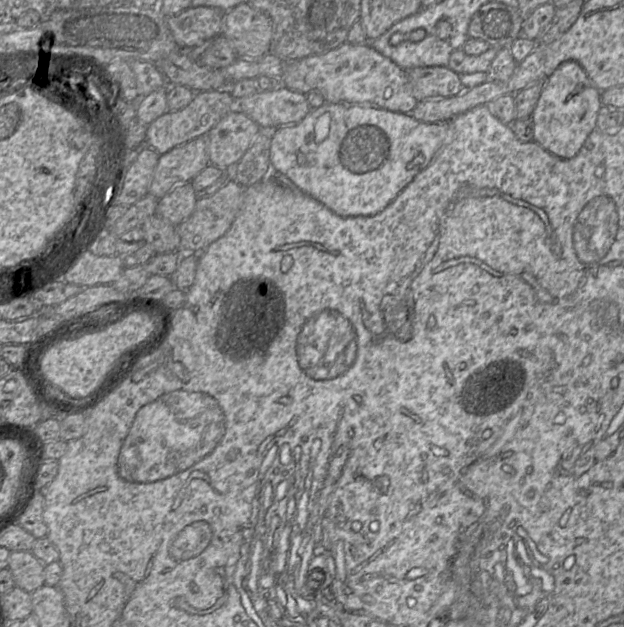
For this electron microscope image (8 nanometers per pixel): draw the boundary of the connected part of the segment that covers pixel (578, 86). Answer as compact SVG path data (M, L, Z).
M573 60L563 62L546 79L539 99L530 116L533 122L533 141L549 153L562 158L574 157L589 134L596 129L601 91L588 78L583 68Z

